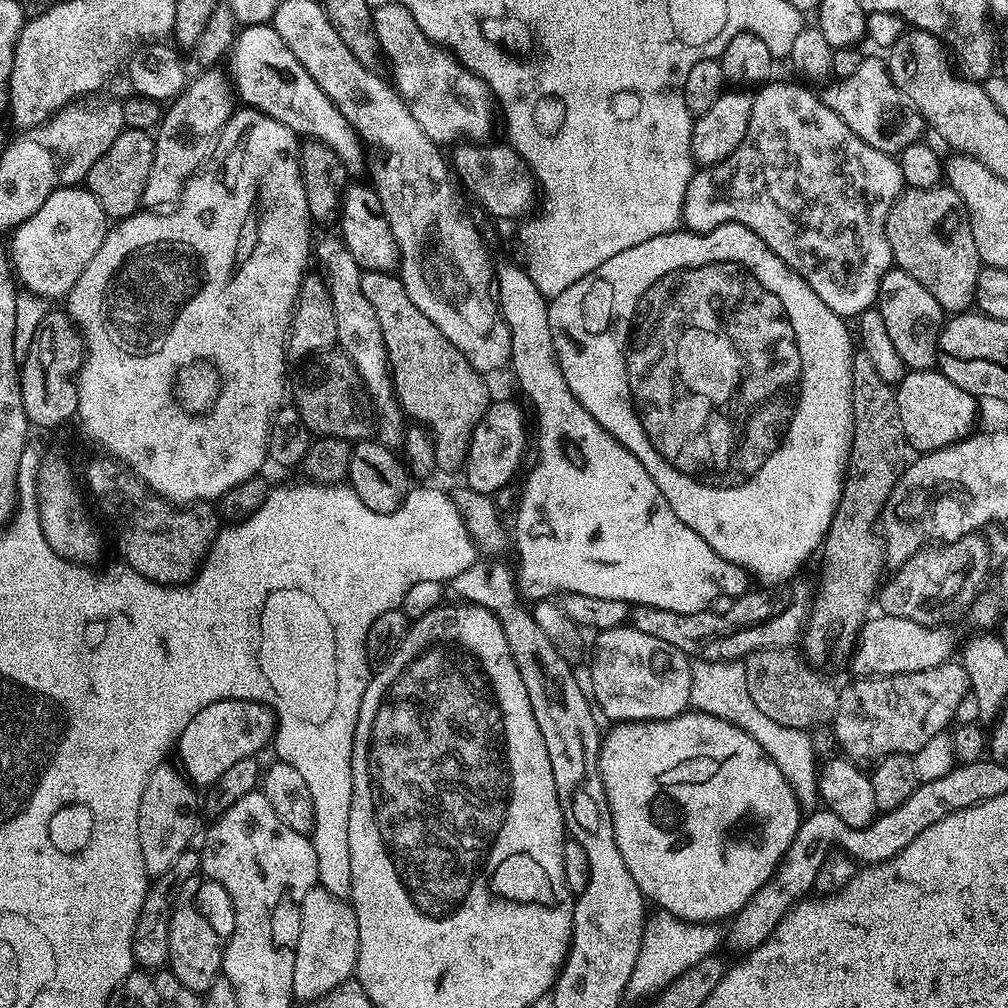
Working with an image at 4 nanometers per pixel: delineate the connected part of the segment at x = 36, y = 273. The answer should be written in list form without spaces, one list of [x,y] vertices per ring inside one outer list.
[[[87,187],[54,190],[36,213],[11,233],[10,263],[19,283],[49,302],[55,302],[59,296],[67,297],[82,270],[86,270],[86,262],[98,254],[98,246],[102,246],[109,227],[108,215]]]

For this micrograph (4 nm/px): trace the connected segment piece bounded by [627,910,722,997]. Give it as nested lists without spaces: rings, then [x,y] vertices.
[[[659,910],[653,911],[644,921],[644,933],[642,934],[642,946],[638,950],[638,960],[634,962],[634,972],[630,974],[630,982],[628,983],[627,995],[631,996],[648,996],[665,988],[670,982],[674,982],[686,970],[690,970],[690,966],[698,966],[698,962],[702,962],[708,956],[713,955],[717,951],[716,947],[721,947],[722,932],[719,932],[717,925],[712,922],[697,922],[694,920],[683,920],[669,912]]]

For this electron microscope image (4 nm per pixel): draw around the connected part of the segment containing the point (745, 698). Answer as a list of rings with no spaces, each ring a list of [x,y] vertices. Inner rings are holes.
[[[743,659],[738,660],[692,660],[690,674],[691,707],[698,712],[706,712],[716,718],[722,718],[750,734],[758,746],[772,761],[778,770],[782,770],[782,778],[790,786],[793,795],[801,809],[812,810],[818,804],[818,764],[812,750],[812,740],[803,728],[781,726],[762,714],[754,698],[750,698],[750,690],[746,690],[746,670]]]

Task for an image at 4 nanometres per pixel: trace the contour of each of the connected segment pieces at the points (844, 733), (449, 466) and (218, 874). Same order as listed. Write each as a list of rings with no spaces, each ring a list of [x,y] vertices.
[[[945,662],[930,670],[918,670],[893,676],[865,676],[851,681],[845,688],[839,689],[840,697],[836,707],[836,716],[830,721],[830,729],[836,735],[845,757],[853,762],[872,760],[879,762],[894,754],[915,754],[934,738],[934,734],[945,731],[955,721],[958,701],[962,694],[970,691],[963,663]]]
[[[362,271],[362,294],[366,294],[370,306],[374,306],[374,314],[378,314],[378,326],[382,326],[388,351],[388,367],[392,370],[392,385],[401,407],[413,421],[430,429],[437,469],[441,473],[459,473],[468,457],[474,426],[478,426],[490,403],[485,377],[470,366],[458,346],[410,302],[410,294],[406,294],[399,275]]]
[[[260,790],[246,793],[212,822],[212,829],[204,836],[204,848],[199,849],[200,867],[205,877],[224,887],[232,903],[232,933],[226,936],[222,951],[224,962],[240,962],[246,956],[248,934],[254,934],[252,940],[258,944],[268,908],[276,908],[276,892],[317,887],[318,854],[305,833],[290,830],[274,814]]]

